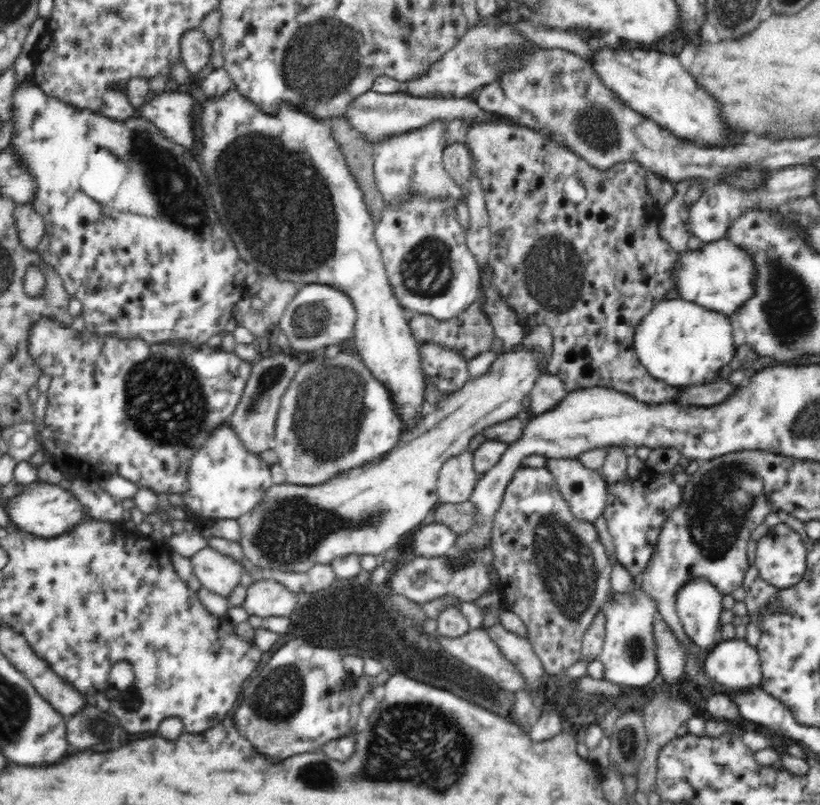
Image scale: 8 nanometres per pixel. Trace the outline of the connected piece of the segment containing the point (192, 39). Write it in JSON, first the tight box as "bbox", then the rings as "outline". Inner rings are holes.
{"bbox":[178,28,211,74],"outline":[[[198,28],[184,30],[180,40],[178,40],[179,60],[191,74],[198,72],[204,64],[208,64],[210,50],[211,44]]]}

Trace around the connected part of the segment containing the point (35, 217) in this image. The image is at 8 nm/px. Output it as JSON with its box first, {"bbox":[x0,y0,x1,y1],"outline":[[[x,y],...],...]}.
{"bbox":[17,204,46,251],"outline":[[[33,204],[17,208],[17,227],[24,248],[36,251],[46,234],[46,223]]]}

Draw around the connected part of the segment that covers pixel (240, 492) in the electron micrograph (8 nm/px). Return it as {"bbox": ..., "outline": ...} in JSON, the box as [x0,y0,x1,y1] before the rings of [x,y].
{"bbox":[183,424,274,518],"outline":[[[225,424],[213,432],[208,444],[194,455],[189,470],[189,489],[183,500],[189,515],[200,514],[204,518],[233,518],[256,508],[274,486],[271,467],[260,456],[250,454],[236,435]]]}

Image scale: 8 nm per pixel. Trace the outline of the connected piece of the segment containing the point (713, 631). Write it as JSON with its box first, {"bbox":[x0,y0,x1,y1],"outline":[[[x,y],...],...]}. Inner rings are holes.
{"bbox":[678,580,726,654],"outline":[[[690,580],[678,594],[678,615],[680,615],[684,630],[695,647],[705,654],[713,651],[718,644],[723,642],[720,629],[723,625],[722,616],[726,612],[723,604],[724,599],[725,596],[722,595],[722,592],[706,580]]]}

